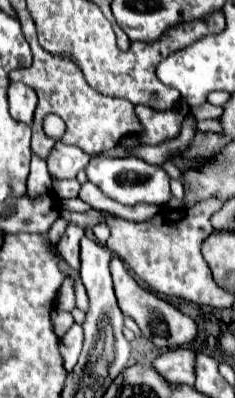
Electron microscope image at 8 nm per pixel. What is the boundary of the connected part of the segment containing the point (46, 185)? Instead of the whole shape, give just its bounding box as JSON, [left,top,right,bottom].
[28,154,52,196]

